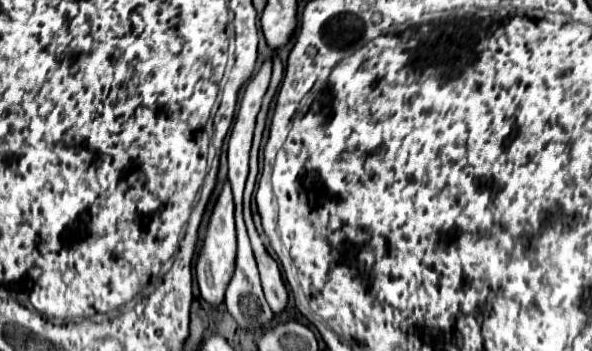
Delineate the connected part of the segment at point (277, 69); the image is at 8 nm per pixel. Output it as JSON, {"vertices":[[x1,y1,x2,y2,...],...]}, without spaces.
{"vertices":[[274,53,272,57,272,81,270,81,270,87,262,99,262,107,260,107,260,113,258,113,258,121,256,121,256,131,254,131,254,143,252,143,252,151,250,151,250,175,248,175,248,181,246,181,246,191,244,191,244,221,246,221,246,227,248,227,248,235,250,235,250,241,252,241,252,249,254,249,254,257,256,257,256,263,258,263,258,271,260,271,260,279,262,279,262,289,264,289,264,295,266,295,266,301,268,305,274,309,274,313,280,313,284,307,286,307,286,299,288,299,288,293,286,293,286,287,284,287,284,281,282,281,282,275,280,275,280,269,278,269,278,263,270,257,270,253,266,251,258,231,256,231,256,225,252,221,252,213,250,213,250,197,252,197,252,189,254,189,254,183,256,183,256,175,258,175,258,147,260,147,260,139,262,139,262,133,264,133,264,127,266,127,266,115,268,115,268,105,272,101,272,95,276,93,280,81,282,81,282,61,278,57,278,53]]}

